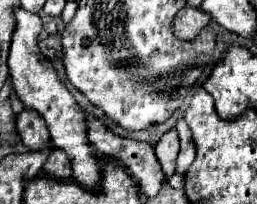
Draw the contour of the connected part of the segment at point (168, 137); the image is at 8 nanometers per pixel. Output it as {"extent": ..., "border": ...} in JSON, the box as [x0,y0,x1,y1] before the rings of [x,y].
{"extent":[156,129,180,177],"border":[[[170,129],[166,135],[162,135],[162,139],[156,145],[156,157],[158,157],[166,177],[172,177],[176,173],[178,149],[180,149],[180,143],[178,143],[176,129]]]}

